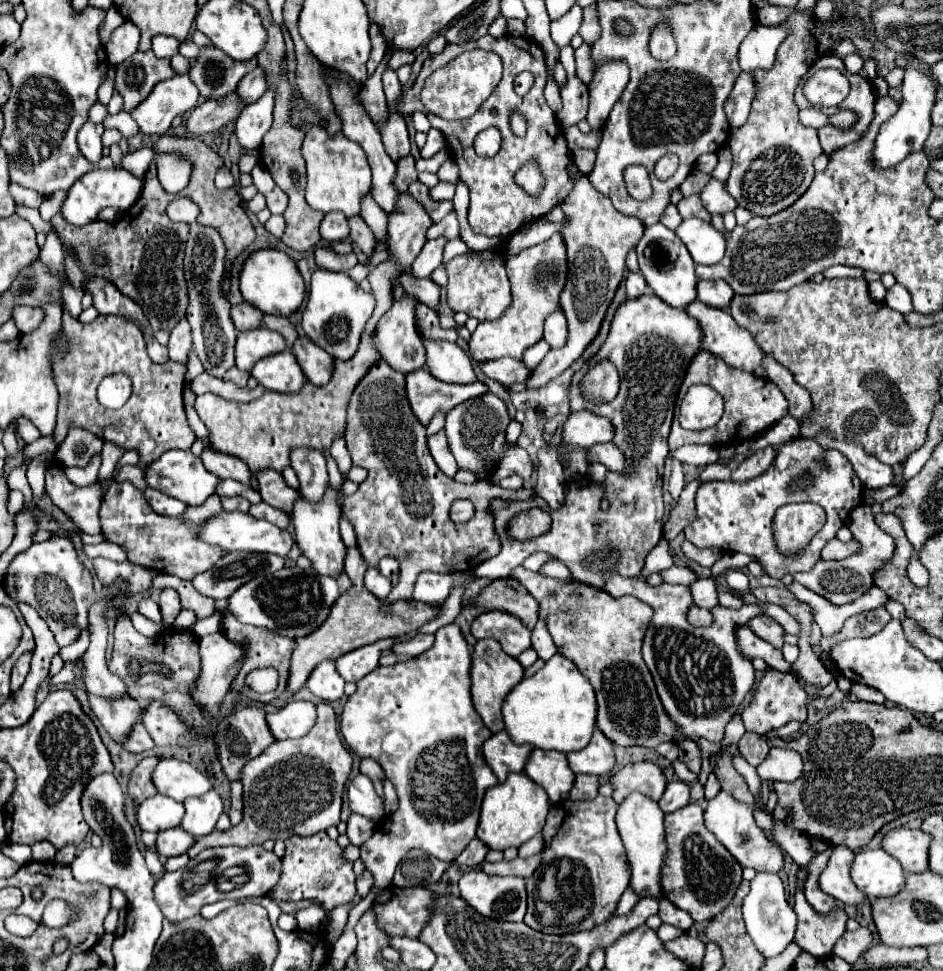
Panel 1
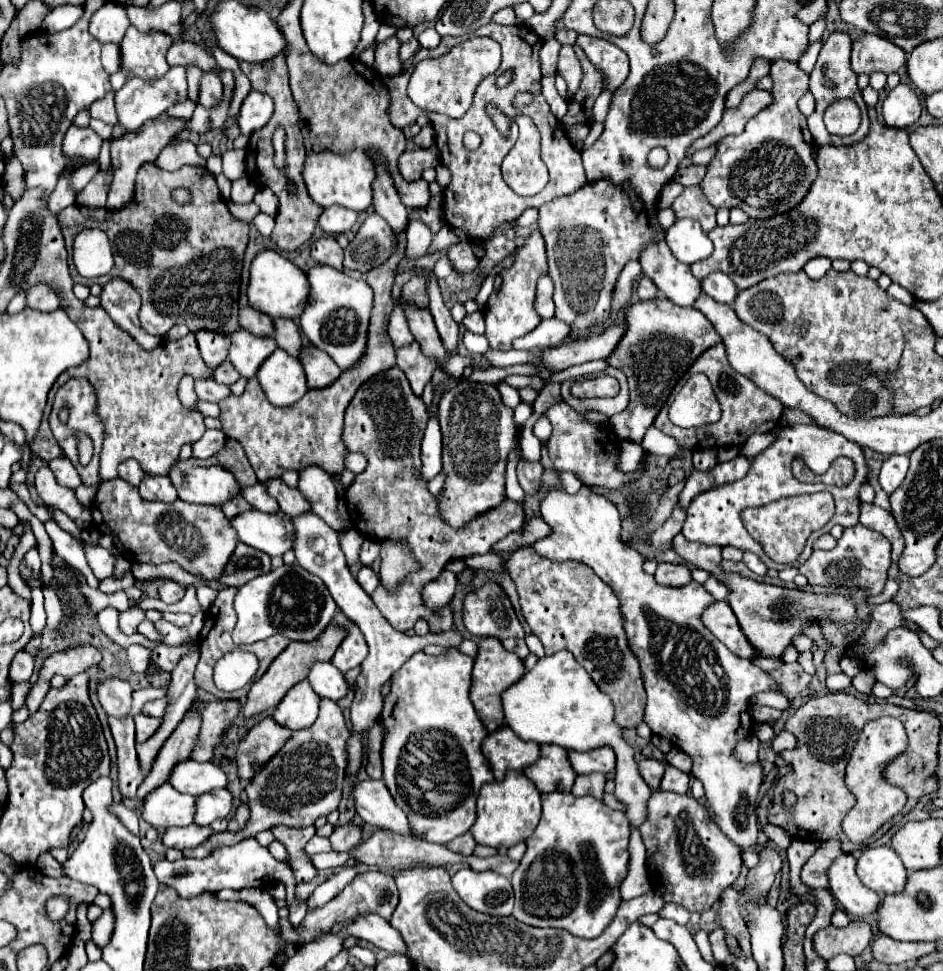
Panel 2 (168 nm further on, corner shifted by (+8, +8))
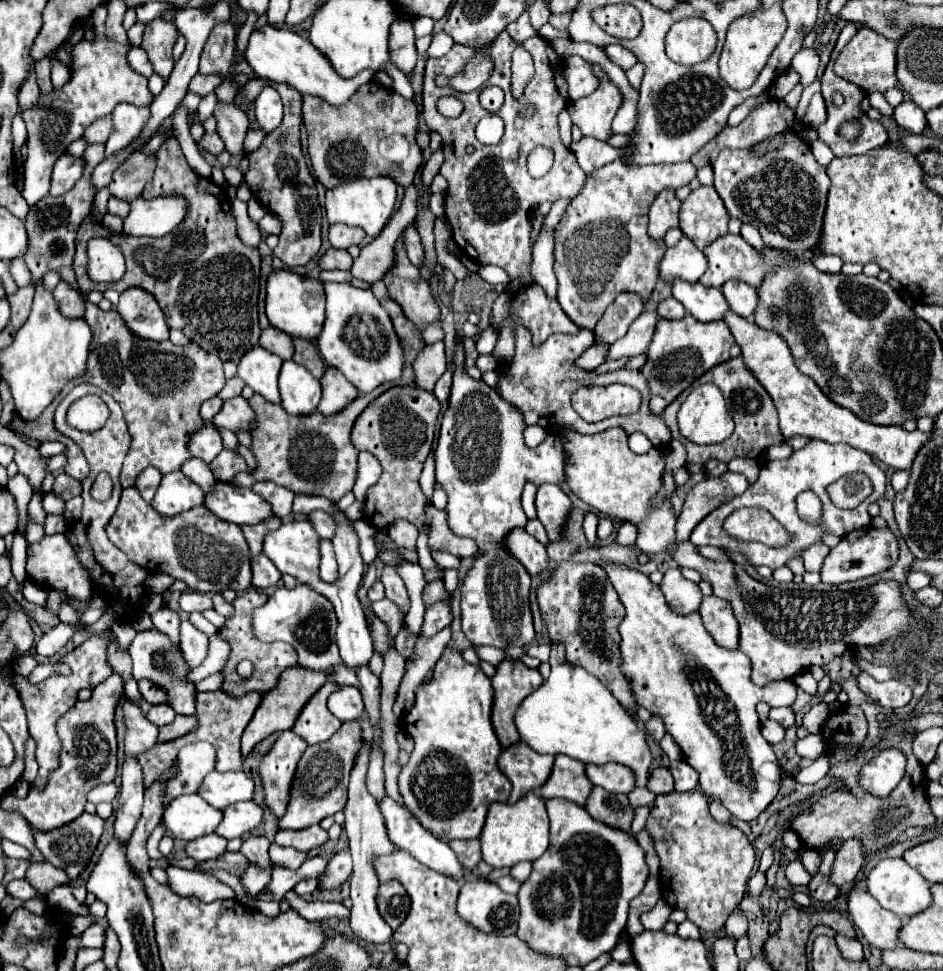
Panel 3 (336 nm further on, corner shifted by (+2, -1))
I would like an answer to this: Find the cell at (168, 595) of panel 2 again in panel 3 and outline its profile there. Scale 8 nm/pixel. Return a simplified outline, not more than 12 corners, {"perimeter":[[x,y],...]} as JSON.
{"perimeter":[[184,591],[180,609],[186,613],[212,609],[206,593]]}

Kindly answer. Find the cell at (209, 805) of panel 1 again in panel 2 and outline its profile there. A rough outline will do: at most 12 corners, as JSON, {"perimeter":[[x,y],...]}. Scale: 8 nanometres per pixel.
{"perimeter":[[226,788],[196,796],[194,824],[210,826],[232,812]]}

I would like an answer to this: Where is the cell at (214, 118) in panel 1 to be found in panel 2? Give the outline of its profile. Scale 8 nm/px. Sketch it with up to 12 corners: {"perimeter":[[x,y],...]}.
{"perimeter":[[168,114],[112,140],[114,182],[106,208],[134,196],[144,162],[156,160],[186,120]]}

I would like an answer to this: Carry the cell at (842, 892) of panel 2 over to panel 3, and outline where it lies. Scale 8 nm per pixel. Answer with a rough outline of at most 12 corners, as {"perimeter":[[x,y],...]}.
{"perimeter":[[854,887],[848,913],[866,941],[898,947],[902,919]]}

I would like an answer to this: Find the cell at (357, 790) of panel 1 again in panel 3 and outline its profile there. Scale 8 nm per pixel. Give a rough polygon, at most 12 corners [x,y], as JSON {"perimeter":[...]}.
{"perimeter":[[390,797],[388,837],[426,867],[464,879],[454,851]]}

